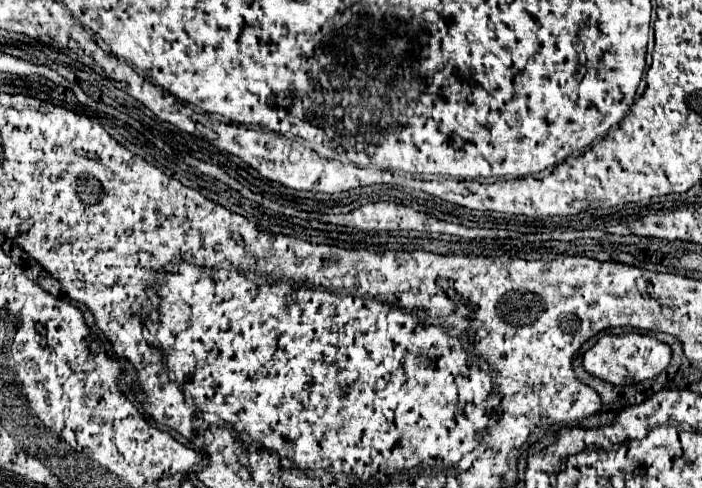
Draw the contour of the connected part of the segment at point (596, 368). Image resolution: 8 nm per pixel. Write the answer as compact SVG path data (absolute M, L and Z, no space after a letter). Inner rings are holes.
M628 333L628 335L606 335L602 337L590 351L584 353L582 357L582 365L584 369L602 379L608 381L612 385L632 385L632 383L642 383L642 381L650 381L656 375L660 375L668 363L670 363L670 347L648 337L648 335L636 335L636 333Z

